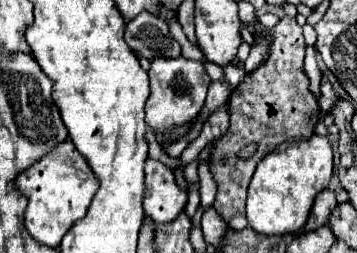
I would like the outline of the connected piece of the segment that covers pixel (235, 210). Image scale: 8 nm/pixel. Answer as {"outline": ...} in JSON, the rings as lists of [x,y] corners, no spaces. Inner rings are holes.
{"outline":[[[284,16],[280,24],[272,30],[266,30],[262,24],[254,26],[270,36],[268,60],[258,70],[246,74],[244,82],[232,90],[228,102],[230,128],[222,138],[216,140],[216,148],[208,160],[214,180],[218,184],[214,208],[226,222],[230,222],[232,216],[244,212],[246,188],[258,162],[288,140],[310,138],[314,134],[314,126],[320,116],[320,106],[314,94],[308,90],[308,78],[302,70],[306,50],[302,26],[296,22],[296,18],[290,16]],[[252,142],[256,144],[256,152],[248,160],[240,160],[236,154]]]}

